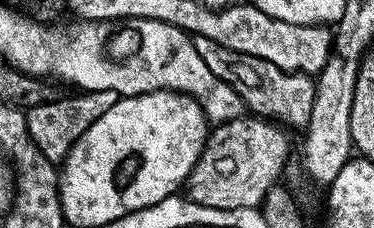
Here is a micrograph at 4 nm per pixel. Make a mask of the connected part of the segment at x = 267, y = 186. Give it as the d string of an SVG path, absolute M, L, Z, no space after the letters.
M245 114L225 124L217 124L208 133L202 154L186 181L187 199L198 202L198 206L210 206L218 210L233 212L239 208L260 208L266 194L277 183L288 160L288 136L279 123L255 114Z

